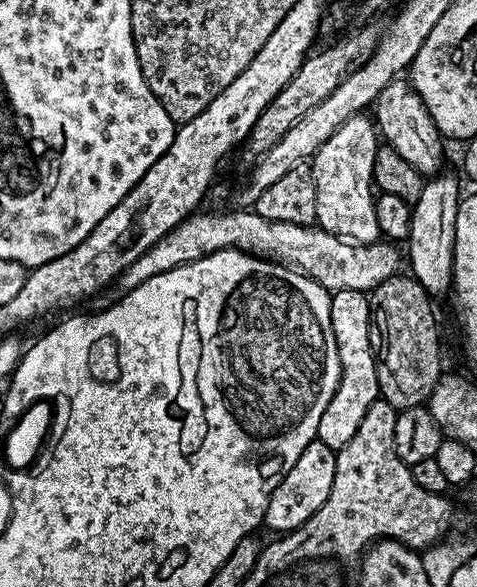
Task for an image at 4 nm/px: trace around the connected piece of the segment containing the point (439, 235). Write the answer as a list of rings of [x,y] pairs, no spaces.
[[[439,173],[427,178],[418,200],[412,205],[412,229],[408,246],[409,274],[431,297],[451,290],[454,281],[454,242],[456,241],[456,213],[460,202],[457,174]]]

